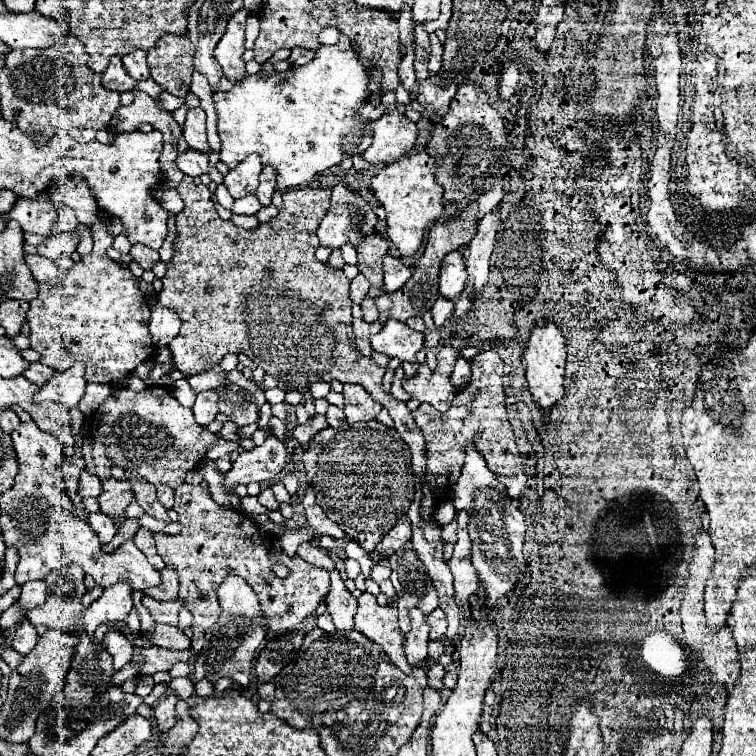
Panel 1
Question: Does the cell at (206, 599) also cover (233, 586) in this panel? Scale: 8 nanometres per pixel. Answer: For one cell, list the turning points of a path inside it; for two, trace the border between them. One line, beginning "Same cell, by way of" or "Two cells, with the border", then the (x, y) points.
Two cells, with the border (220, 615), (222, 609), (220, 609), (218, 599), (216, 599), (216, 589), (220, 588), (226, 577), (230, 575), (241, 577), (253, 589)

